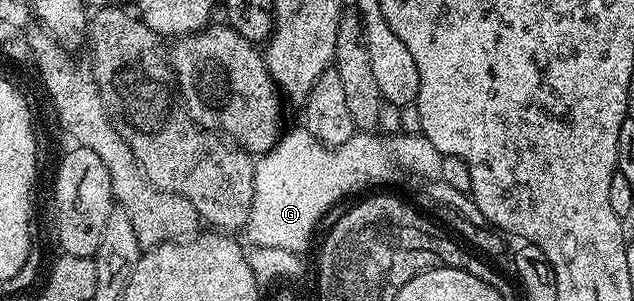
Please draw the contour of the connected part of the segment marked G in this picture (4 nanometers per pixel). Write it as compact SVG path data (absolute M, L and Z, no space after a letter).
M304 126L285 131L272 151L261 153L255 159L252 210L249 211L249 220L244 229L245 235L248 234L250 238L249 243L260 247L284 248L302 254L309 246L318 222L336 202L368 184L380 181L397 167L426 179L426 182L441 179L444 155L421 132L402 132L393 139L383 139L375 133L356 132L341 146L332 147L319 141Z

